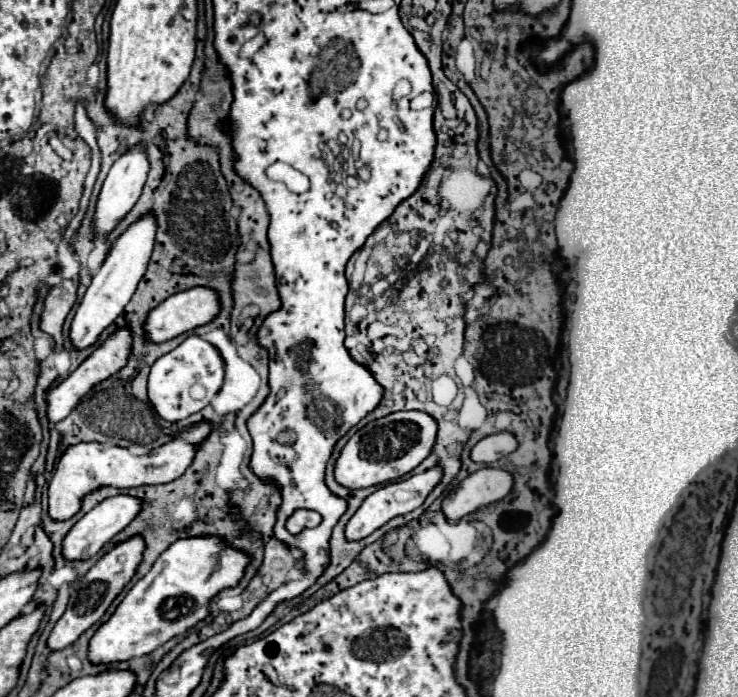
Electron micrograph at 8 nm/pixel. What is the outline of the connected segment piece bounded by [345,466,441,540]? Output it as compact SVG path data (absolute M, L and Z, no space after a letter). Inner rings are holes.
M433 466L421 474L415 474L411 478L405 478L405 480L399 480L399 482L393 482L393 484L387 484L379 490L375 490L371 496L365 498L365 502L361 504L361 508L355 512L355 516L347 522L347 528L345 528L345 536L349 540L361 540L365 536L369 536L371 532L375 532L379 526L387 524L391 518L395 516L401 516L401 514L407 514L415 508L419 508L425 498L429 496L429 492L441 482L441 466Z

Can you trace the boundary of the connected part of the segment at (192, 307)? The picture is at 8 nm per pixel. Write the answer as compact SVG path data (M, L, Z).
M193 286L189 290L177 292L173 296L169 296L163 304L159 304L147 318L147 338L151 342L165 342L171 340L183 332L189 332L197 326L205 326L209 322L213 322L217 318L217 314L221 312L221 304L219 304L219 294L215 290L209 290L209 286Z

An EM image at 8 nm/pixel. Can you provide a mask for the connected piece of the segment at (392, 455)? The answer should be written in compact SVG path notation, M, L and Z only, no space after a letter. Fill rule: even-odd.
M421 410L393 412L369 422L349 438L335 462L335 478L353 490L399 480L431 454L433 442L437 442L437 420L433 416Z

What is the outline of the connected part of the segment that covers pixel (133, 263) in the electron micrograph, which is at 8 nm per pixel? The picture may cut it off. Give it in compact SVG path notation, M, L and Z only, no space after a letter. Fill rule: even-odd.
M147 212L117 238L101 270L93 276L93 282L87 288L85 298L79 304L77 314L71 322L71 340L75 348L81 350L81 348L91 346L97 340L97 336L123 312L123 308L131 300L139 280L143 278L147 270L147 264L155 246L155 234L157 234L157 214Z

